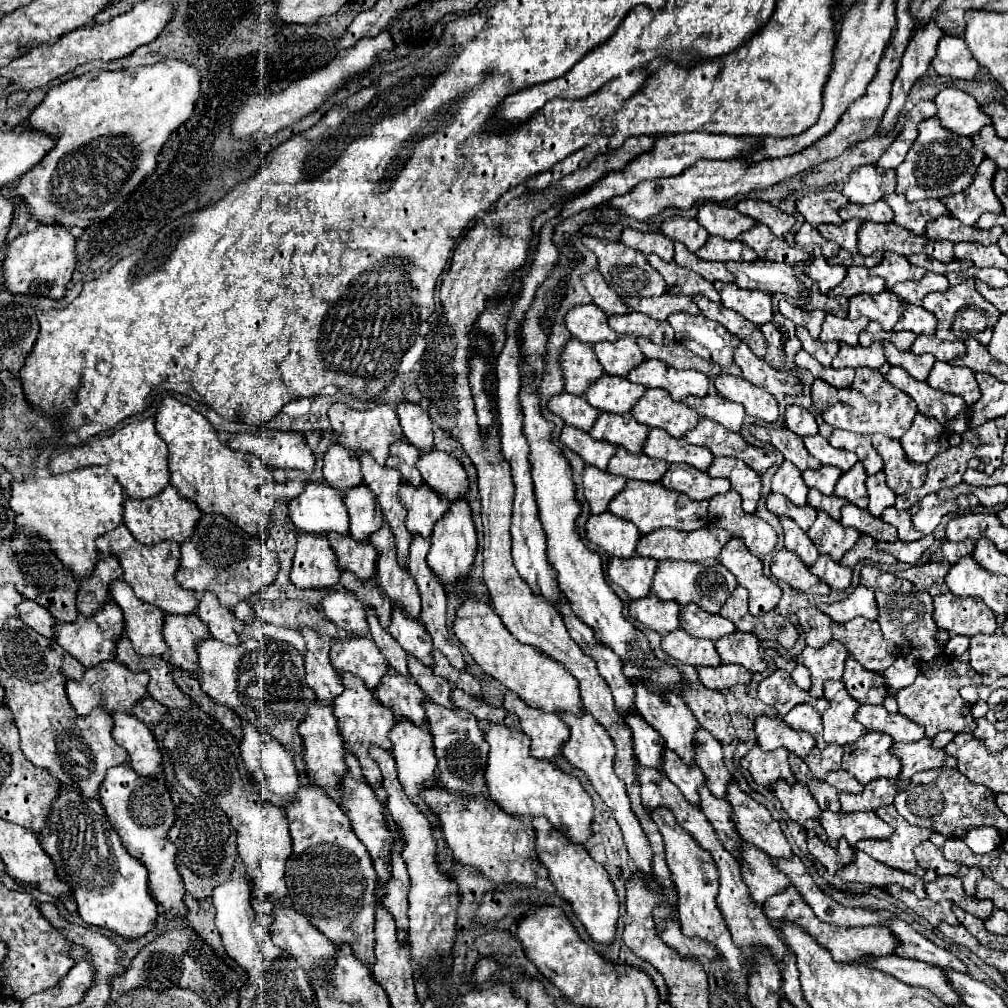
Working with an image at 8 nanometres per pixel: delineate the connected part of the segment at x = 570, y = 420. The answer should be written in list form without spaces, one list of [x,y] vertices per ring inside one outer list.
[[[559,393],[555,397],[549,399],[547,409],[553,411],[557,417],[561,417],[567,425],[579,427],[583,431],[589,431],[595,423],[595,419],[599,417],[599,409],[595,409],[593,405],[589,405],[585,401],[585,397],[579,395],[569,395],[569,393]]]

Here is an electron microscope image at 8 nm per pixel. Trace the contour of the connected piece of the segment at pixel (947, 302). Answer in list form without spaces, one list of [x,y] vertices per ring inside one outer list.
[[[963,281],[957,287],[949,287],[943,293],[929,293],[923,299],[923,307],[931,313],[935,313],[935,317],[939,319],[937,331],[935,335],[943,341],[953,341],[955,339],[955,331],[951,329],[957,311],[963,309],[963,303],[977,303],[979,311],[985,313],[997,313],[997,309],[985,301],[985,297],[981,293],[975,291],[975,281]]]

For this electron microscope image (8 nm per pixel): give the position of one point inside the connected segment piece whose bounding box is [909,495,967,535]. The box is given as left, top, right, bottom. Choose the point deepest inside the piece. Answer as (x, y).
(926, 514)

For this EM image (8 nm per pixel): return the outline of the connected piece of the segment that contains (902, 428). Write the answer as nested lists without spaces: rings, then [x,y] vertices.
[[[867,367],[857,368],[852,387],[847,389],[835,389],[833,385],[827,385],[825,381],[815,379],[811,387],[811,397],[819,413],[823,415],[825,423],[829,423],[835,429],[847,429],[861,435],[873,435],[883,433],[887,437],[901,439],[901,435],[911,427],[911,421],[917,413],[915,401],[907,397],[903,391],[895,389],[885,375],[881,375],[879,369]]]

